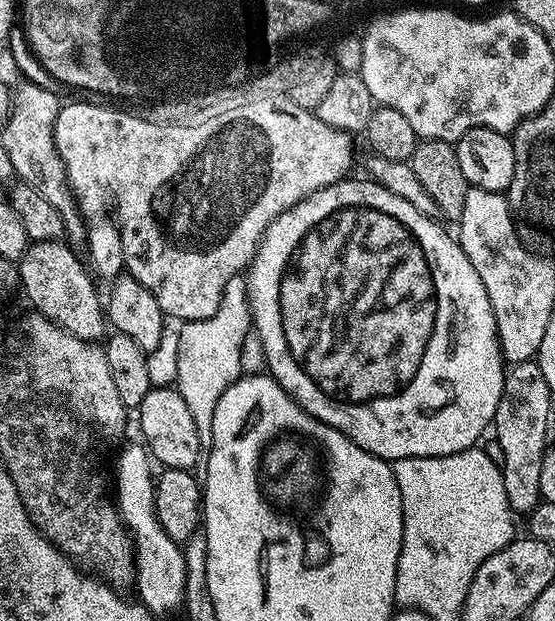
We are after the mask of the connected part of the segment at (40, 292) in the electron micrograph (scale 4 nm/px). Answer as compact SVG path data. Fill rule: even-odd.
M65 240L31 243L22 260L17 262L20 289L26 292L33 312L44 315L76 339L97 342L108 333L104 301L101 296L98 298L95 278L73 252L77 253Z

